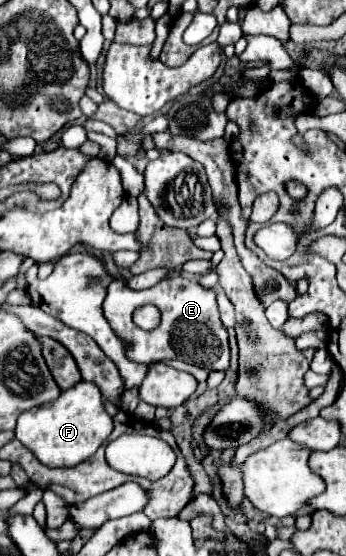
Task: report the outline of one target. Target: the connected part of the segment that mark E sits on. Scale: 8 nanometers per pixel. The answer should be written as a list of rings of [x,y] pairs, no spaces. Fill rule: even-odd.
[[[177,275],[171,279],[163,279],[155,287],[143,291],[131,291],[127,289],[125,281],[113,281],[107,287],[103,313],[115,335],[123,339],[127,359],[135,363],[151,365],[165,359],[181,359],[207,371],[227,371],[231,365],[229,335],[219,317],[217,291],[201,287],[195,279]],[[147,303],[153,303],[161,311],[161,325],[153,331],[139,329],[131,319],[133,309]]]

